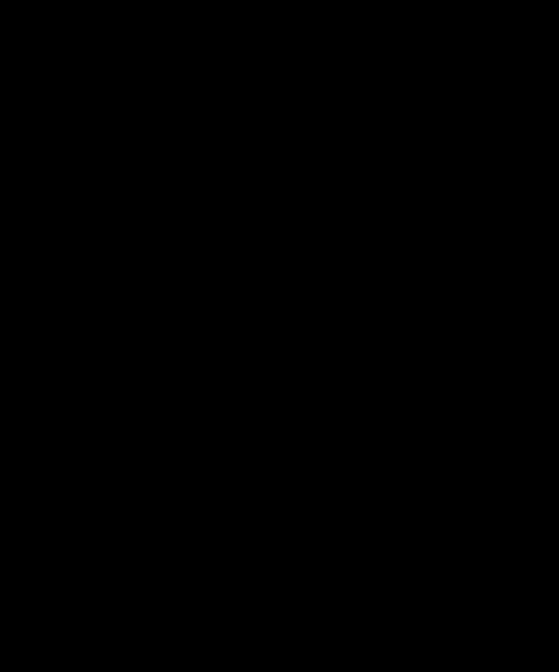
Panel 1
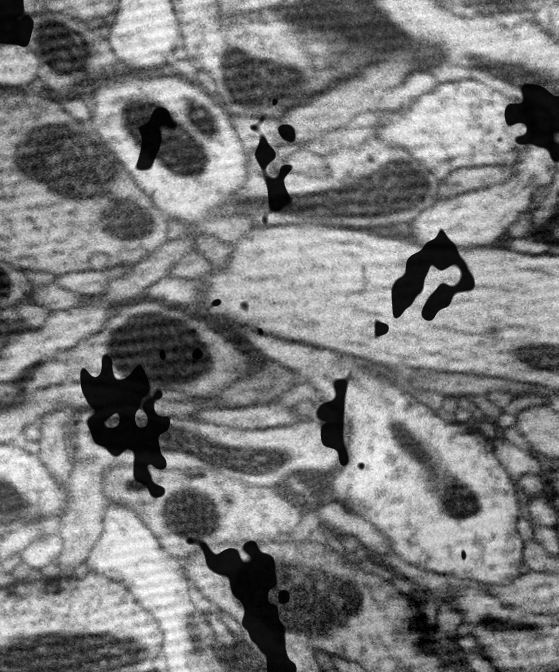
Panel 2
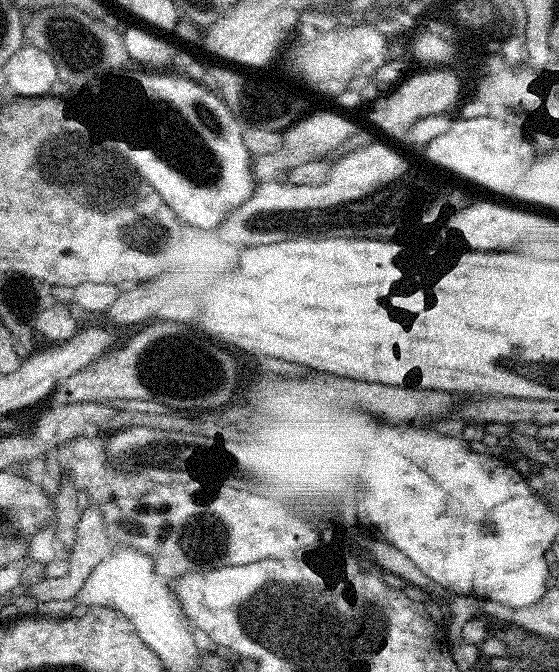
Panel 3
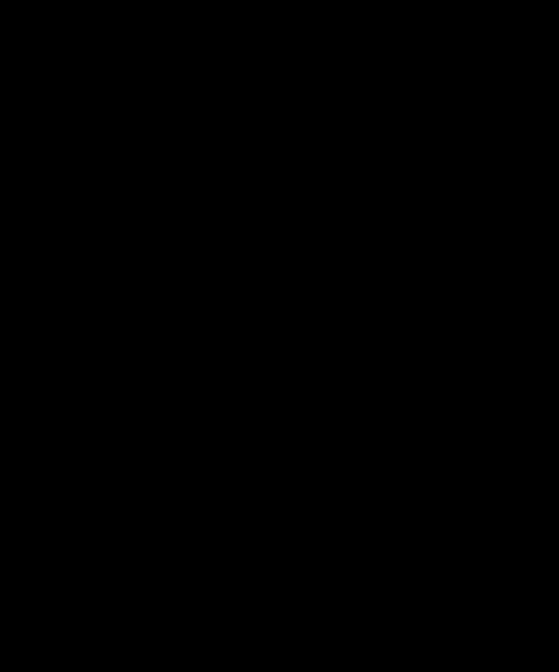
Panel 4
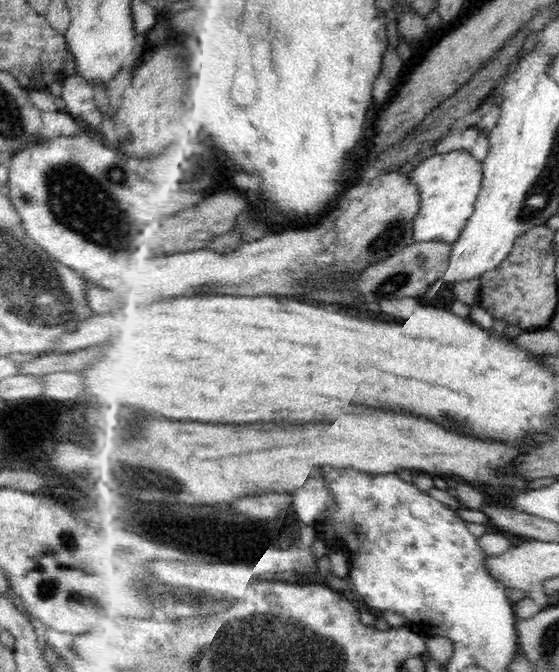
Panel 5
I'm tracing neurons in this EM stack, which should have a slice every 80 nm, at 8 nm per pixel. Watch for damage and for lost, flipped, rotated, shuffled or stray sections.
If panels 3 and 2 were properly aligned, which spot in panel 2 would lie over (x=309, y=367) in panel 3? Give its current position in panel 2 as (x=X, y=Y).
(x=300, y=343)

